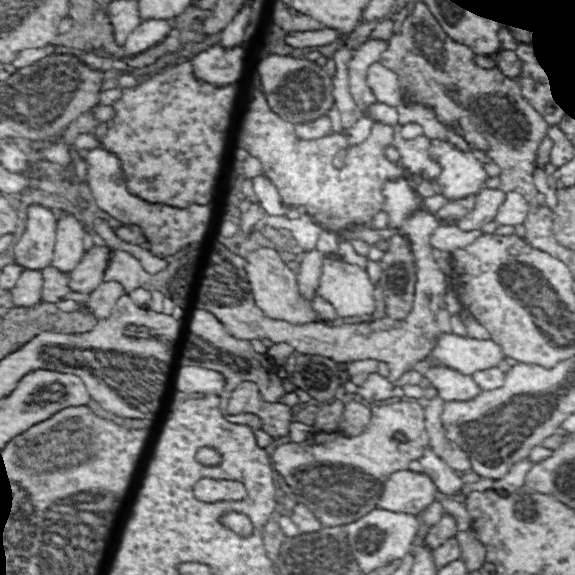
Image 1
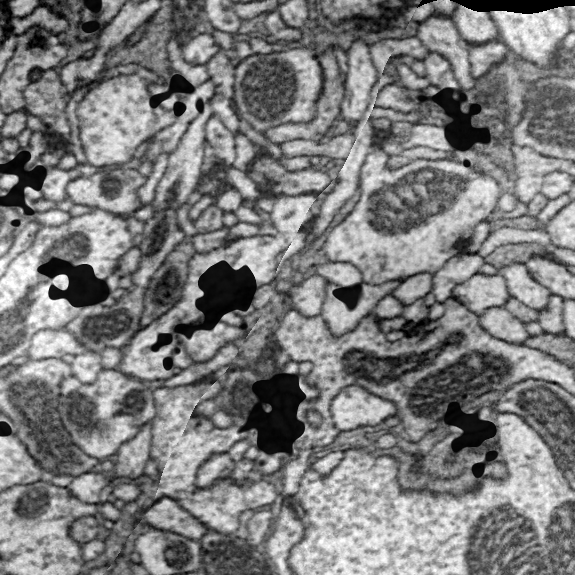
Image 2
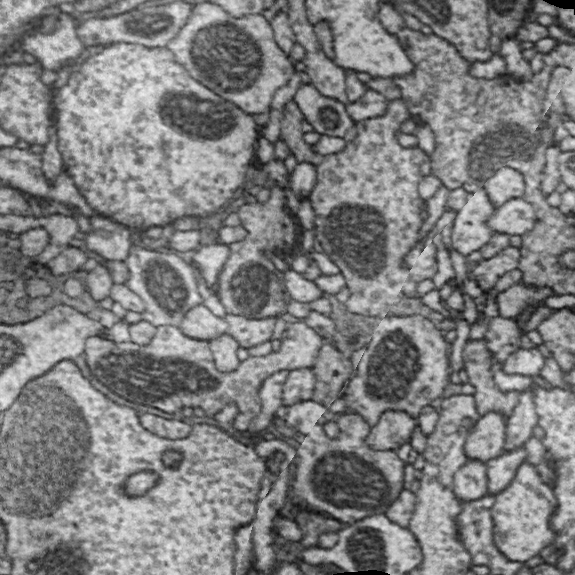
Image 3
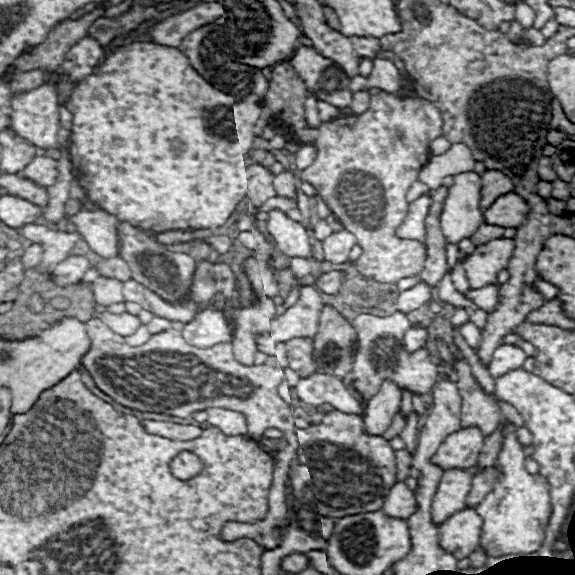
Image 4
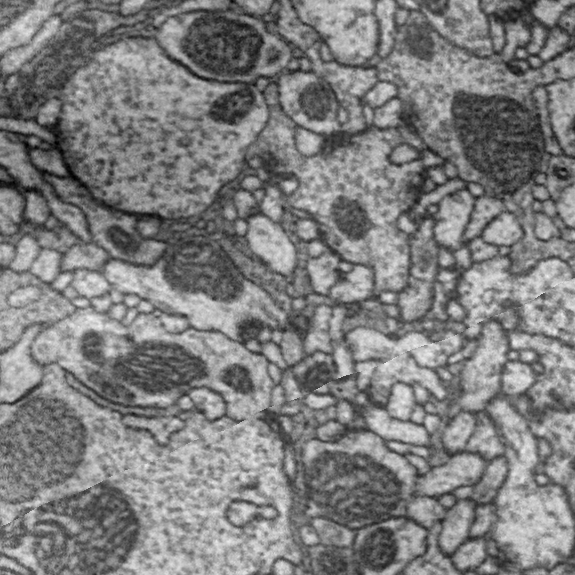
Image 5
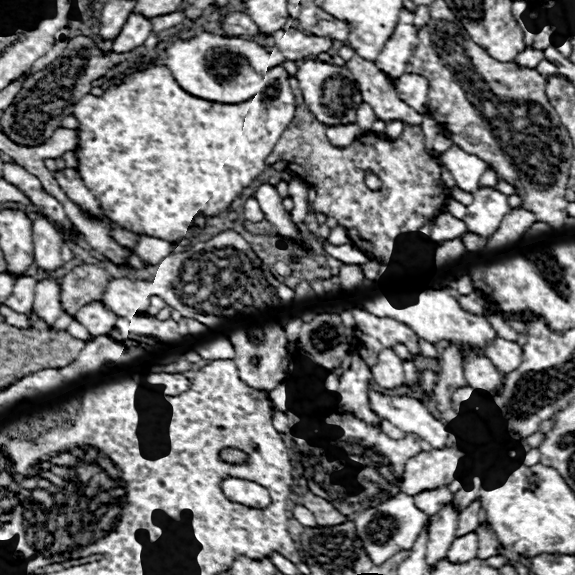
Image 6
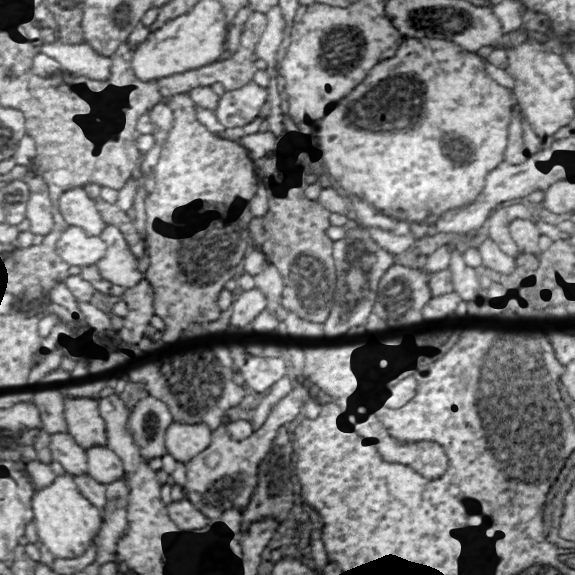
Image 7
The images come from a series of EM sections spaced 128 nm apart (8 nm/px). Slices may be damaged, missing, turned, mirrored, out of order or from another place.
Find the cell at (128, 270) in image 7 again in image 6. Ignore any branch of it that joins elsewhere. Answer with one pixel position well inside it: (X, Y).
(490, 204)

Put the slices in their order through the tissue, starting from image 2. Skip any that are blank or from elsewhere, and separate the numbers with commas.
2, 1, 6, 5, 4, 3, 7

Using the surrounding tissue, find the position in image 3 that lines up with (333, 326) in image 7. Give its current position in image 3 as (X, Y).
(235, 320)

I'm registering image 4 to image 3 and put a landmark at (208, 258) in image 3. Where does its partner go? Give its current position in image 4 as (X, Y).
(220, 261)

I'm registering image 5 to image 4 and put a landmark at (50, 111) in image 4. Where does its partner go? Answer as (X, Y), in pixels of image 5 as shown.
(35, 99)

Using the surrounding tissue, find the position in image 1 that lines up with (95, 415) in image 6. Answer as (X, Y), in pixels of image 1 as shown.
(120, 464)

